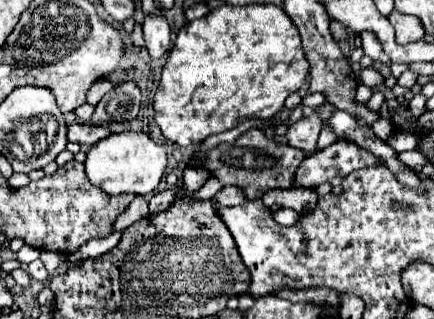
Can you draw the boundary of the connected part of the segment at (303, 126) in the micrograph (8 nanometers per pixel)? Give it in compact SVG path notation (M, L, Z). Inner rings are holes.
M313 112L309 116L303 116L287 130L287 142L295 148L301 148L305 154L313 154L317 150L317 138L321 132L323 120Z

